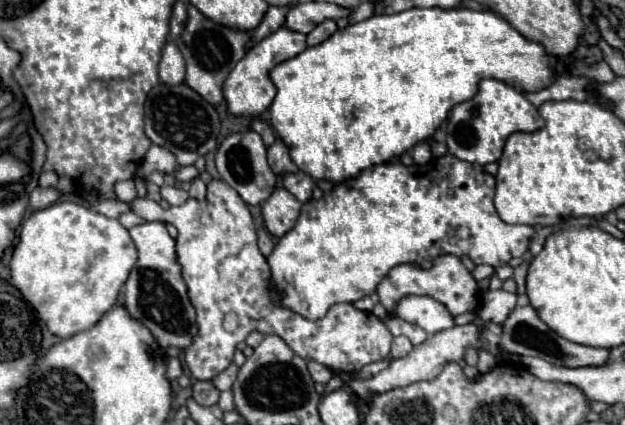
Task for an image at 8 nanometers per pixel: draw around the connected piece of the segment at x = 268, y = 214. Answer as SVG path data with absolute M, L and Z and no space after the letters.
M276 188L272 196L262 204L262 216L268 232L276 238L282 238L290 226L298 220L298 214L302 210L302 204L286 190L286 188Z

